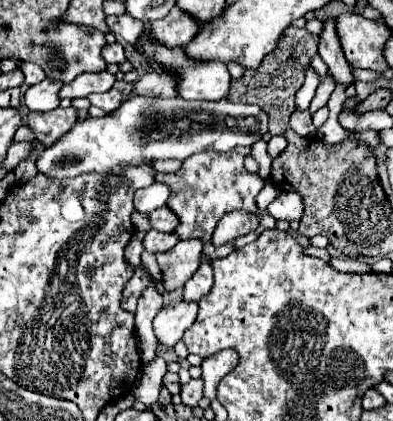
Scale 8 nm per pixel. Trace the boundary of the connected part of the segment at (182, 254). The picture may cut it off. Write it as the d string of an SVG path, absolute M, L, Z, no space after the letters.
M178 241L170 251L158 253L156 261L162 271L162 285L166 291L184 287L196 273L202 259L202 241Z

